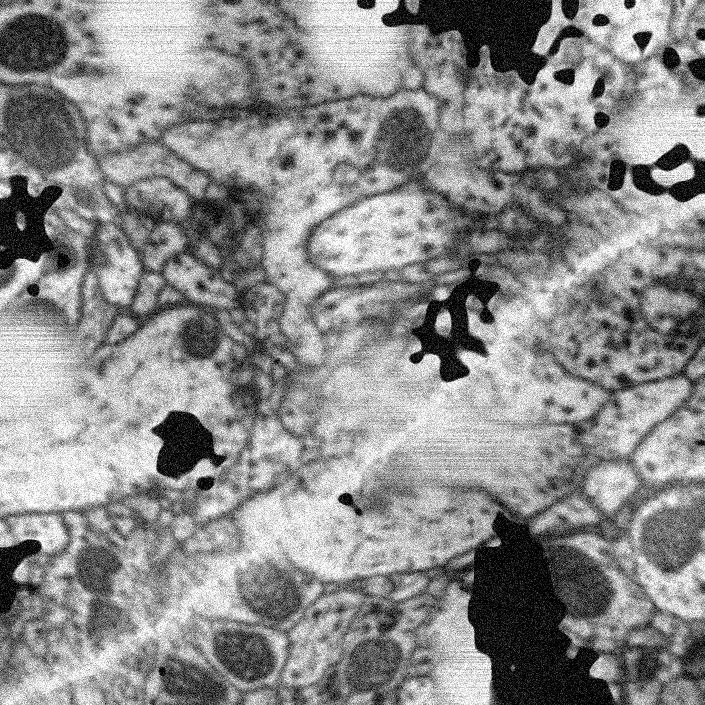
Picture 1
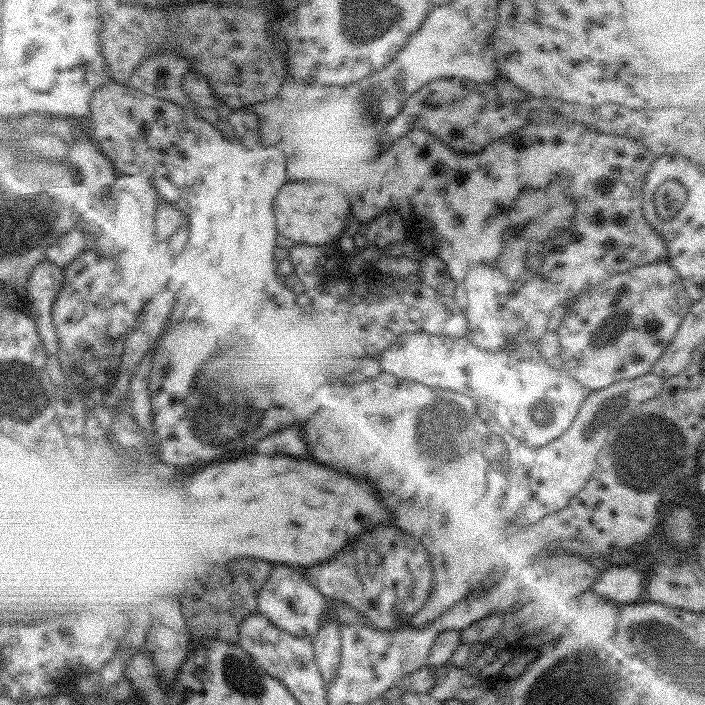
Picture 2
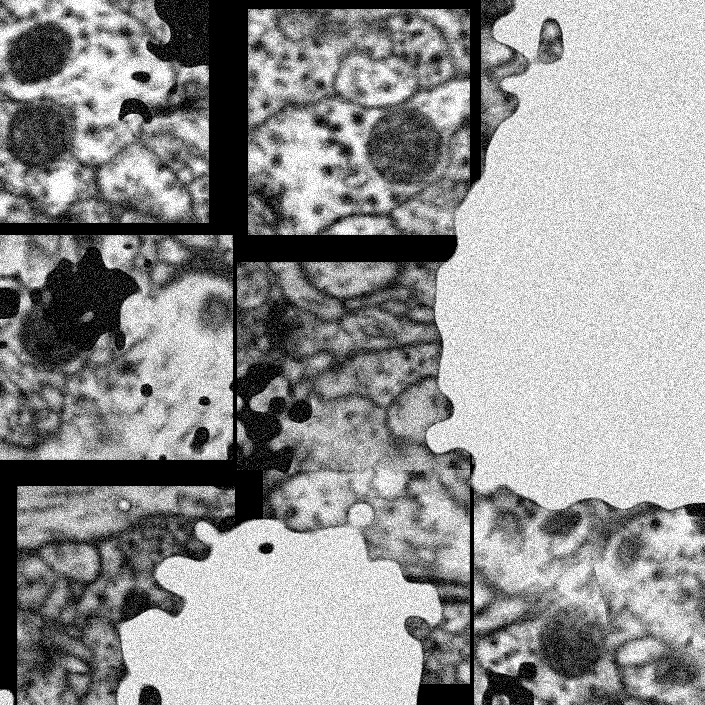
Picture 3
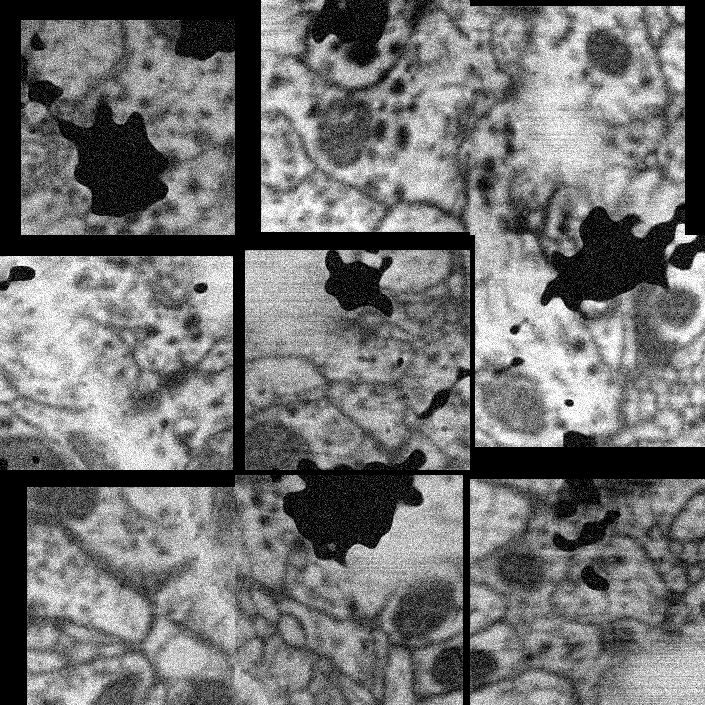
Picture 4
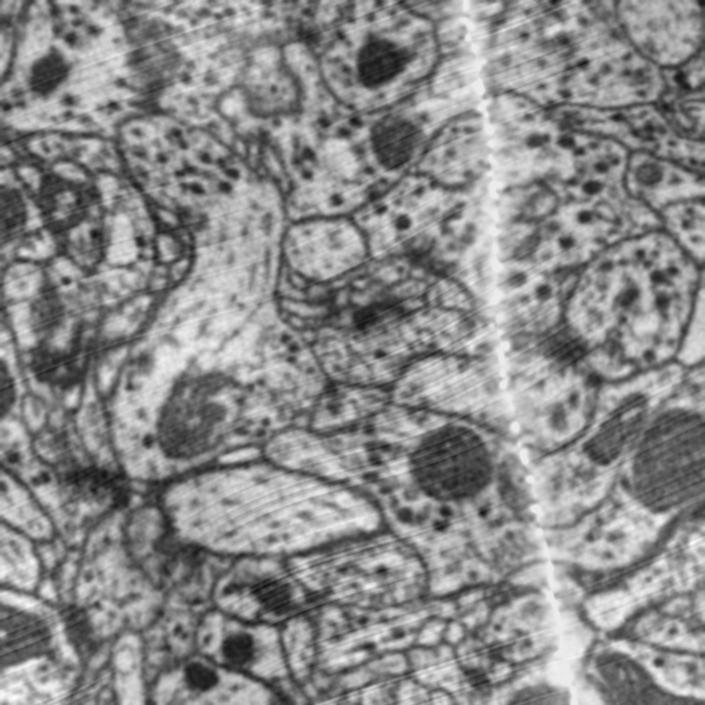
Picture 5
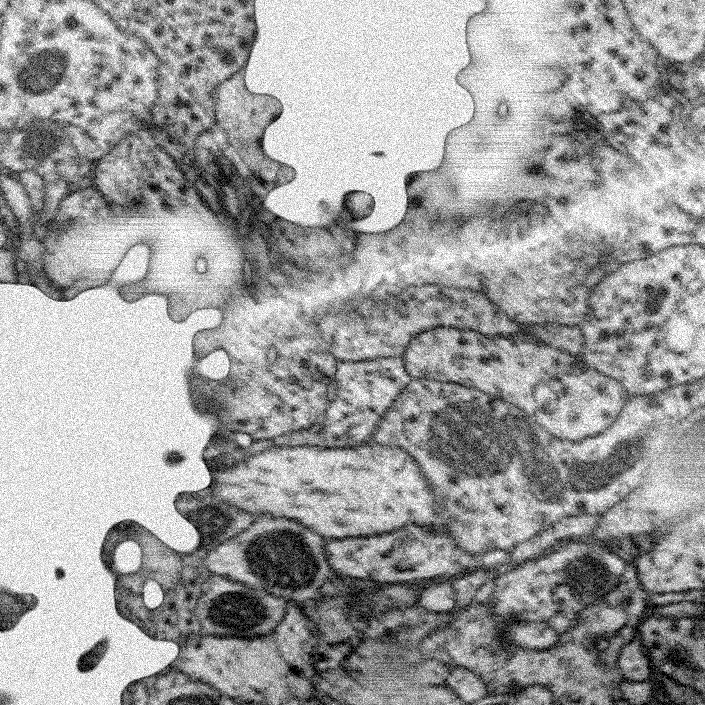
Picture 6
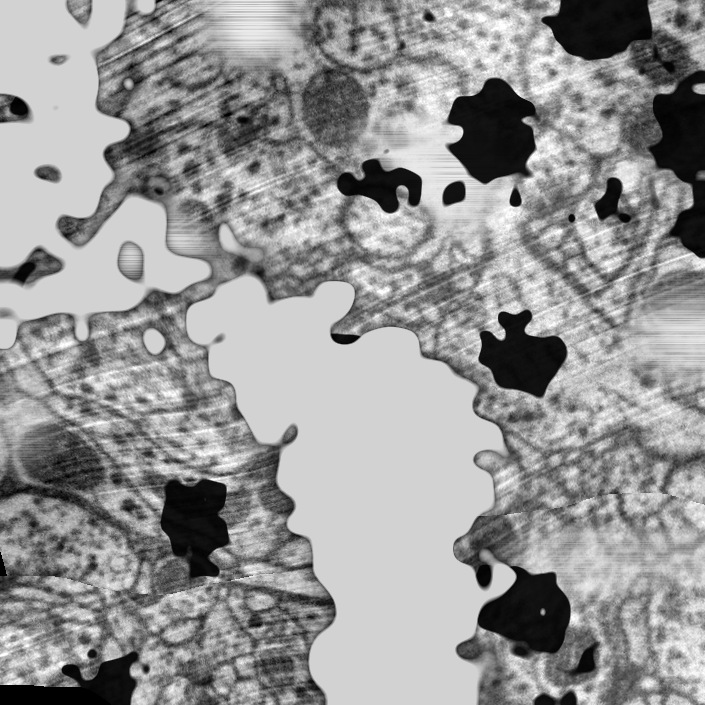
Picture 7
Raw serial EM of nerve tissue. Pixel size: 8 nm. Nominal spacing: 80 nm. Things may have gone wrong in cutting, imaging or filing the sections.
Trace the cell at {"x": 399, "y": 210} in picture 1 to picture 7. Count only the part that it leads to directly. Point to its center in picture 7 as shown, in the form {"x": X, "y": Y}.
{"x": 383, "y": 223}

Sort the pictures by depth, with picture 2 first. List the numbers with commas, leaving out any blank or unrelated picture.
2, 5, 4, 6, 7, 3, 1

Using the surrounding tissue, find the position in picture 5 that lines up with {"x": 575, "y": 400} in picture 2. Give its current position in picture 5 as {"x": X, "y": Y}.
{"x": 596, "y": 396}

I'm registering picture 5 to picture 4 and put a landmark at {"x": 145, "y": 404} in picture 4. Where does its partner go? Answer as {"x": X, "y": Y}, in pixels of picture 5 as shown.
{"x": 560, "y": 361}

